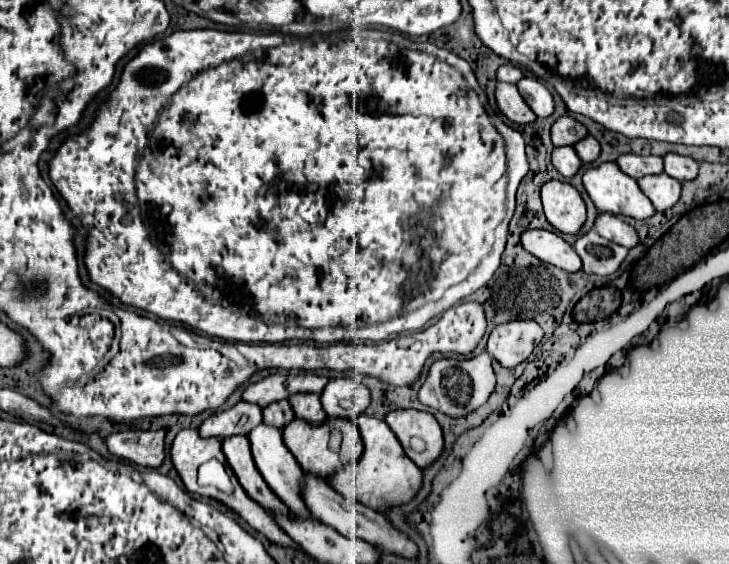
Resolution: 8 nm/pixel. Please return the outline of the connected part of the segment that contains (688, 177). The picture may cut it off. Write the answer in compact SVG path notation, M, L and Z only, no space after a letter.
M677 153L665 155L665 173L681 183L693 181L699 173L699 165L691 157L683 157Z

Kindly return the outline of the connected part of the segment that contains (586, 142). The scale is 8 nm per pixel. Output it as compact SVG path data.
M589 135L589 137L585 137L583 141L579 141L579 143L575 145L575 151L577 151L577 155L579 155L579 159L581 159L583 163L593 163L593 161L599 157L601 147L599 147L599 143Z

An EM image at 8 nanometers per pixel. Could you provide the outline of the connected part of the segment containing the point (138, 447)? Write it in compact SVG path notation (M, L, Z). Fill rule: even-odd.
M121 431L107 437L107 447L121 459L157 469L165 461L163 437L163 431Z

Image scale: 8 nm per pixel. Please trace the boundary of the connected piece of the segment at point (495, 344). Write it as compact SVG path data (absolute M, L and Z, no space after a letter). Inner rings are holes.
M519 319L511 323L497 325L487 341L487 353L501 367L513 369L519 363L527 361L535 345L543 339L543 329L533 319Z

